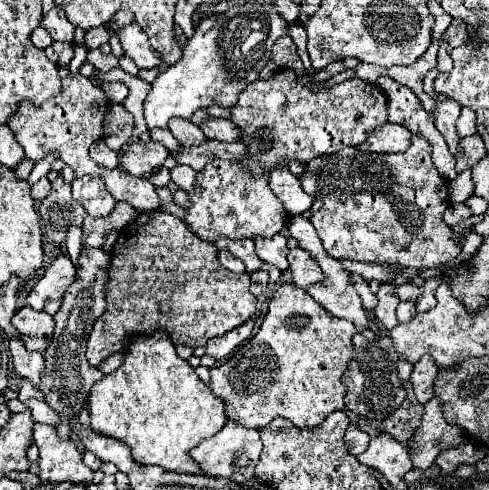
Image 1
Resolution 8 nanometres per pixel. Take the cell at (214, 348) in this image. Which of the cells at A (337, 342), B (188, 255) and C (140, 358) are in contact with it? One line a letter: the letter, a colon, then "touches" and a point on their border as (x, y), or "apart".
A: touches (235, 349)
B: touches (228, 331)
C: apart

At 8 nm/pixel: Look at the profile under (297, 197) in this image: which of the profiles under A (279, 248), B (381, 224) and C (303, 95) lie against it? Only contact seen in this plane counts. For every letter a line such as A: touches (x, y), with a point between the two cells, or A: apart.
A: apart
B: touches (304, 190)
C: touches (276, 165)

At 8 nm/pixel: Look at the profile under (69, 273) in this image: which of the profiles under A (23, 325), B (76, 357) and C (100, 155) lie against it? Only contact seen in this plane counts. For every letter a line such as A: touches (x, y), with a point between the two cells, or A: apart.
A: touches (34, 308)
B: touches (70, 284)
C: apart

